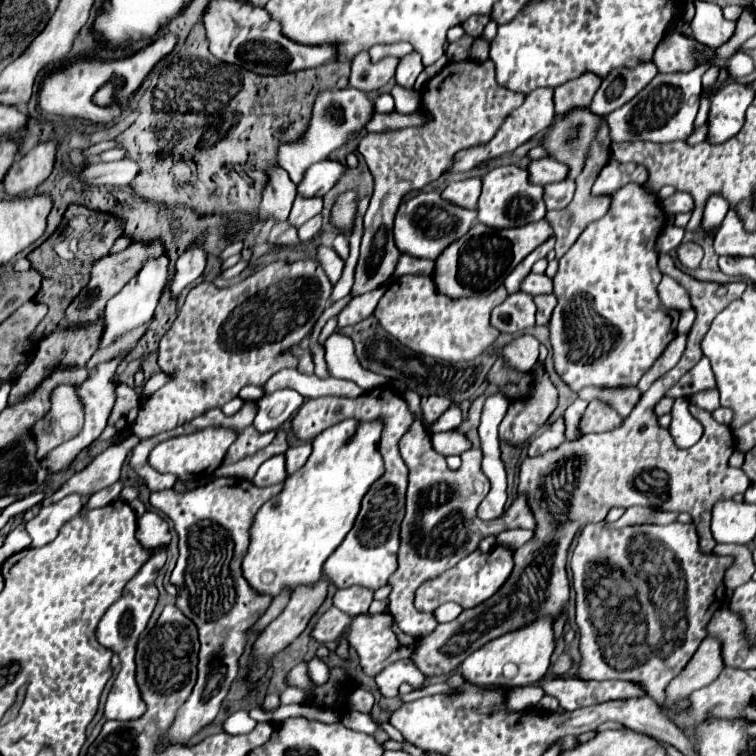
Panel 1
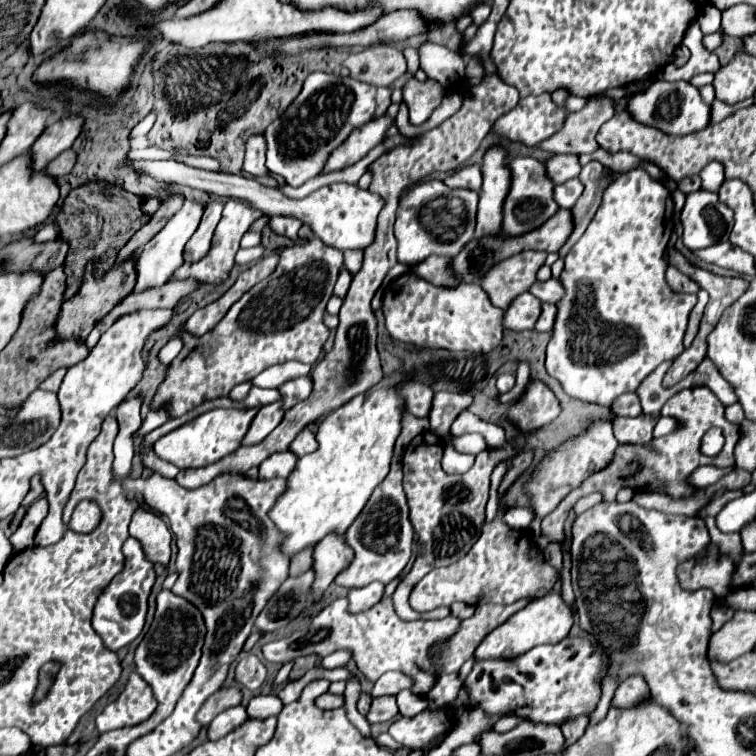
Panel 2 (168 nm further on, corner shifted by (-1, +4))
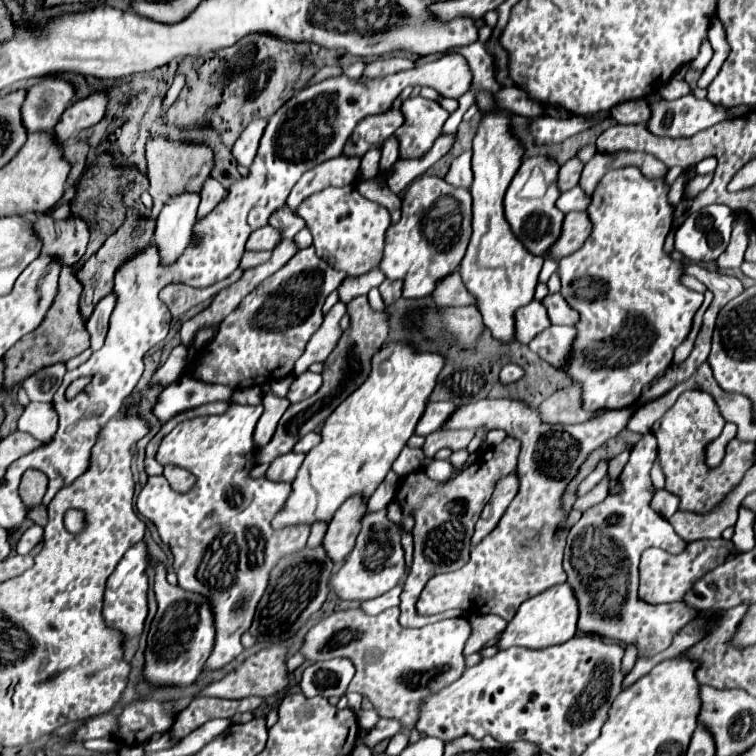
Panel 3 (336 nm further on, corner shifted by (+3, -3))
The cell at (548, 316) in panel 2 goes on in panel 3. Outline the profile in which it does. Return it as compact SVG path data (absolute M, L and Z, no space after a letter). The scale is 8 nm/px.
M551 325L547 331L541 331L531 343L529 349L537 353L543 361L553 365L557 371L565 371L571 365L575 329Z

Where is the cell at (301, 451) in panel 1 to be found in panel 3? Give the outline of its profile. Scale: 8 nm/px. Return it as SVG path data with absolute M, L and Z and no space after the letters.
M307 433L295 447L293 447L293 451L297 451L297 453L307 453L311 447L315 447L317 443L321 441L321 435L319 433Z

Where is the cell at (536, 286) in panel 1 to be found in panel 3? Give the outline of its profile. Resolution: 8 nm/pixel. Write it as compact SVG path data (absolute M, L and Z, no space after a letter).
M561 293L547 295L541 303L545 305L553 325L569 325L569 327L573 327L579 321L579 313L567 305L567 301L561 297Z

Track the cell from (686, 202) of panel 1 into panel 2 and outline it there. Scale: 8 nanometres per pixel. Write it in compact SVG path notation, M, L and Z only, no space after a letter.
M697 190L687 194L685 206L681 210L683 224L683 244L689 250L707 248L719 242L727 242L733 228L733 212L719 202L717 194L707 190Z

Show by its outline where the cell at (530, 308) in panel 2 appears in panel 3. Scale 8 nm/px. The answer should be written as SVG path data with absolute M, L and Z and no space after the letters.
M531 301L527 307L521 307L515 315L515 331L517 331L517 341L519 343L529 343L539 331L545 331L551 321L547 317L545 307L539 301Z

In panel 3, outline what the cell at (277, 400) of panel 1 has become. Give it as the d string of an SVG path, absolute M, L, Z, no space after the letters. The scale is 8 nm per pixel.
M305 371L299 377L295 377L295 381L291 383L289 393L287 393L287 399L291 403L299 403L299 401L311 397L313 393L317 393L319 387L321 387L321 383L323 383L323 377L319 373Z

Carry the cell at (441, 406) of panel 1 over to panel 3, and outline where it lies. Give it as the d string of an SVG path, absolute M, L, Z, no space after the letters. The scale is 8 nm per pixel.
M481 399L457 407L451 419L445 421L445 429L502 429L521 441L521 465L517 465L519 491L491 535L471 551L471 559L465 567L429 579L417 601L417 611L421 615L435 615L461 607L475 615L495 613L505 621L511 621L523 601L563 583L567 575L561 561L569 531L563 527L567 519L567 511L563 509L565 489L583 461L607 439L619 435L627 427L635 409L637 407L633 405L619 411L605 411L601 417L587 423L563 425L543 423L535 407L515 399Z

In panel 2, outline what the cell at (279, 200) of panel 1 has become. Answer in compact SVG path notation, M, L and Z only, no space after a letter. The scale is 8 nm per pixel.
M251 136L247 140L247 150L245 150L245 164L243 170L253 174L253 176L269 176L267 166L265 166L265 152L267 152L267 142L263 136Z

